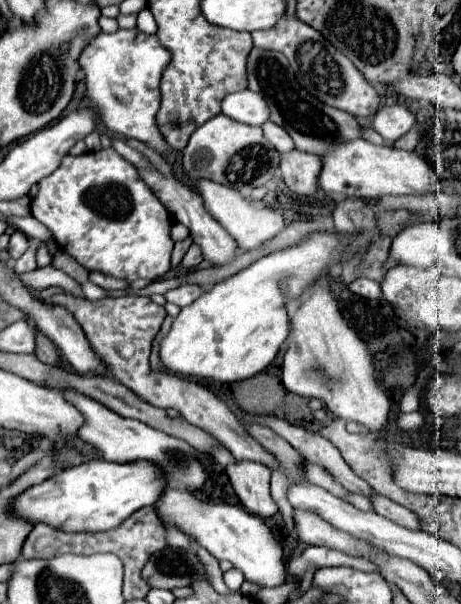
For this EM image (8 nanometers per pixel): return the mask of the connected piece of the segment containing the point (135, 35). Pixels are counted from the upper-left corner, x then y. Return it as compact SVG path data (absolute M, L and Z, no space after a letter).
M139 28L117 30L113 34L99 34L83 50L79 64L85 72L87 94L101 122L127 138L145 142L155 152L169 150L167 142L159 138L155 114L159 110L159 82L161 74L171 62L171 52L161 46L155 34L145 34Z

